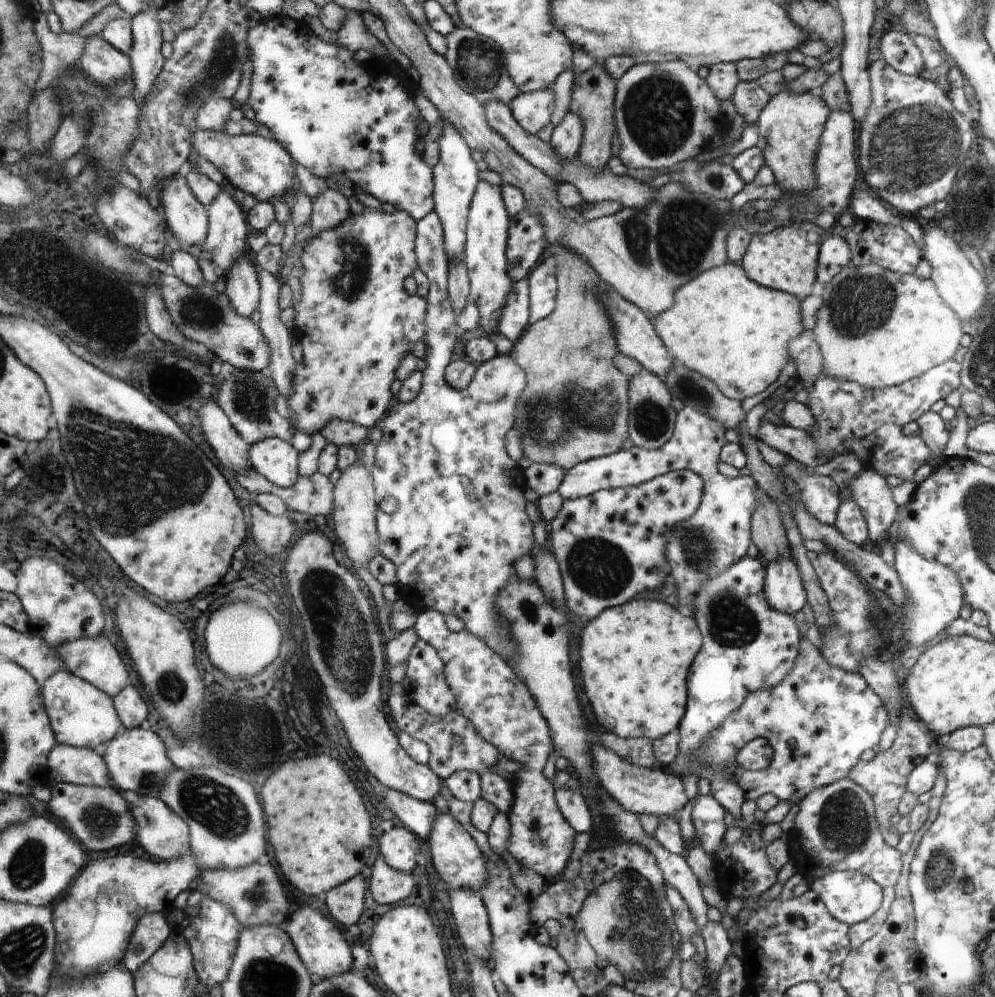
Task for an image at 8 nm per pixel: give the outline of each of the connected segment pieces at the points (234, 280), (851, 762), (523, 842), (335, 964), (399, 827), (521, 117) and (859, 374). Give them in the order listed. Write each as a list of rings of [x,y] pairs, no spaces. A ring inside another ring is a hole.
[[[244,252],[234,262],[234,268],[227,276],[227,294],[234,304],[234,310],[249,318],[258,308],[258,276],[250,252]]]
[[[808,639],[802,640],[801,642],[801,654],[797,656],[796,663],[794,663],[793,670],[786,675],[786,678],[780,683],[777,684],[776,687],[763,690],[756,691],[753,694],[750,694],[748,698],[746,698],[744,702],[744,706],[740,708],[738,711],[734,711],[732,714],[728,716],[724,723],[721,724],[716,730],[713,730],[713,735],[711,736],[711,740],[707,741],[707,747],[703,749],[701,755],[703,756],[703,760],[701,761],[701,768],[691,770],[690,773],[683,773],[683,776],[688,774],[697,774],[698,771],[703,769],[704,765],[710,763],[713,766],[713,771],[719,772],[719,775],[726,777],[727,779],[734,779],[739,784],[739,787],[742,789],[742,792],[745,792],[746,799],[755,800],[760,798],[766,792],[770,792],[770,794],[774,794],[777,796],[780,801],[788,803],[790,808],[794,804],[798,804],[802,799],[805,798],[806,795],[809,795],[810,792],[816,790],[818,787],[826,787],[830,783],[837,782],[838,778],[846,778],[849,775],[849,772],[852,771],[852,768],[858,764],[858,758],[860,758],[860,754],[864,752],[864,750],[868,750],[871,748],[874,750],[874,746],[879,743],[880,737],[884,729],[886,728],[886,724],[888,724],[888,714],[886,710],[886,706],[884,704],[884,700],[877,695],[869,687],[869,683],[865,680],[860,673],[854,671],[847,671],[843,668],[838,668],[833,664],[830,664],[830,661],[826,660],[826,657],[819,651],[819,649],[814,646]],[[758,741],[764,741],[768,746],[773,750],[773,755],[771,756],[770,764],[766,768],[757,770],[757,771],[746,771],[744,769],[740,769],[737,766],[737,756],[738,752],[742,750],[747,745],[752,745]]]
[[[434,609],[418,612],[413,629],[420,639],[436,649],[438,656],[443,660],[445,681],[455,696],[457,711],[472,722],[476,732],[498,751],[500,757],[506,756],[520,766],[517,771],[518,776],[511,780],[513,803],[507,812],[510,821],[507,851],[519,863],[518,866],[532,868],[534,872],[543,876],[546,883],[554,882],[552,878],[562,874],[562,870],[566,868],[566,862],[572,854],[576,832],[573,825],[566,822],[565,816],[560,814],[561,810],[556,806],[555,788],[550,780],[544,777],[543,768],[549,763],[549,755],[553,750],[552,730],[537,707],[534,696],[525,681],[514,672],[513,668],[510,668],[510,664],[502,656],[485,643],[484,639],[474,636],[466,629],[454,632],[445,623],[445,616],[441,612]]]
[[[312,908],[295,910],[290,913],[286,924],[281,924],[280,928],[285,930],[291,938],[300,960],[310,974],[326,978],[326,976],[341,975],[351,970],[350,966],[352,966],[354,958],[352,958],[348,942],[344,940],[342,932],[336,928],[336,924],[332,920],[328,920],[326,916],[322,916],[320,910],[312,910]]]
[[[396,822],[390,831],[383,831],[378,842],[378,852],[392,868],[402,872],[412,872],[416,868],[414,856],[421,844],[418,844],[416,835],[408,832],[402,824]]]
[[[554,89],[520,93],[509,104],[516,122],[531,135],[548,125],[552,111],[556,110],[556,94]]]
[[[850,263],[837,272],[828,284],[818,287],[818,293],[823,304],[817,312],[812,337],[820,347],[824,372],[834,378],[851,380],[871,389],[899,385],[950,360],[960,346],[960,317],[942,300],[937,285],[930,278],[897,273],[876,263],[862,266]]]

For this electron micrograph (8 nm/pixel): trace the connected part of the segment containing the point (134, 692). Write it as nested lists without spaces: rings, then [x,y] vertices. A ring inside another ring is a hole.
[[[130,685],[121,695],[116,696],[115,704],[127,730],[141,727],[142,722],[146,722],[150,716],[150,708],[136,686]]]

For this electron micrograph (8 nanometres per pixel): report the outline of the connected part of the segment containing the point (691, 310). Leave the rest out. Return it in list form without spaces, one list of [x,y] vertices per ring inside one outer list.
[[[729,261],[701,272],[680,287],[674,306],[659,314],[652,323],[674,361],[713,380],[727,397],[739,401],[764,392],[780,376],[780,370],[791,358],[789,342],[804,330],[800,320],[800,300],[796,296],[756,284],[739,263]]]

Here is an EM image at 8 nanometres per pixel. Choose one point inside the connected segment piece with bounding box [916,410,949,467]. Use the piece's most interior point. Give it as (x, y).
(933, 429)

